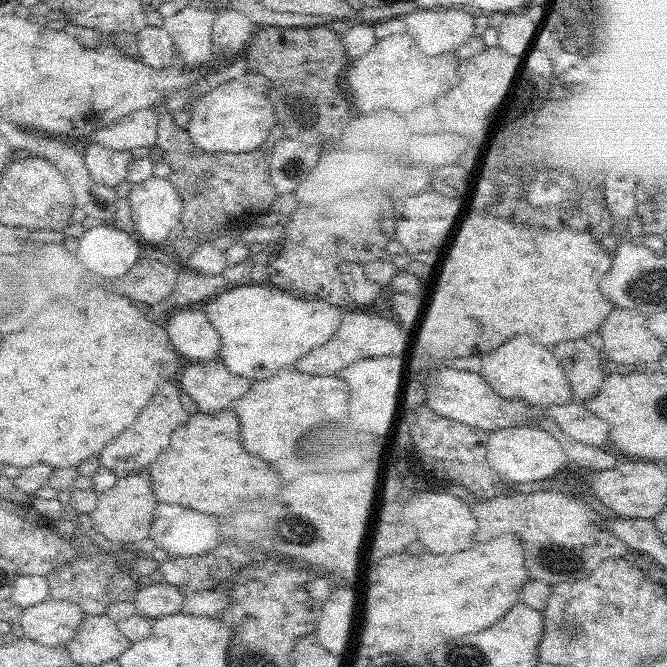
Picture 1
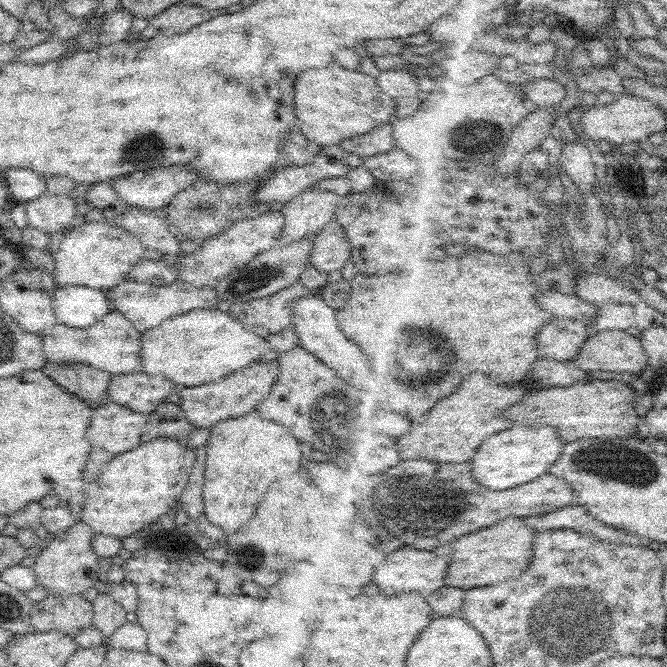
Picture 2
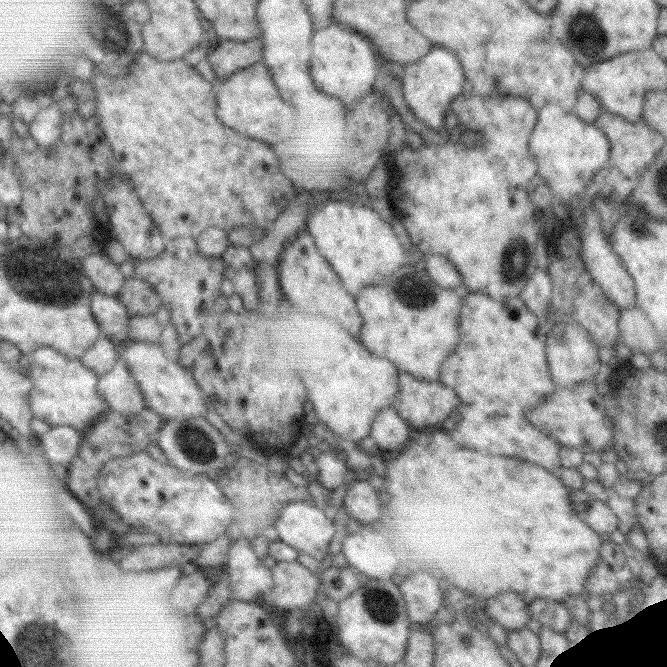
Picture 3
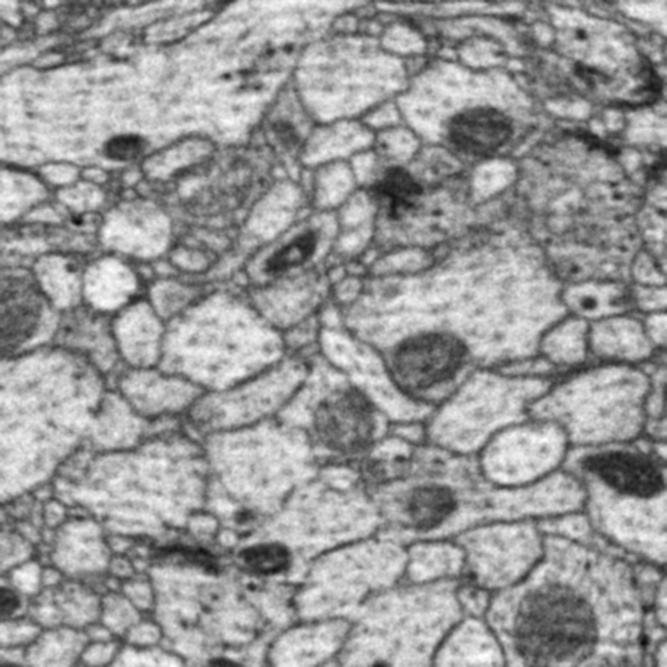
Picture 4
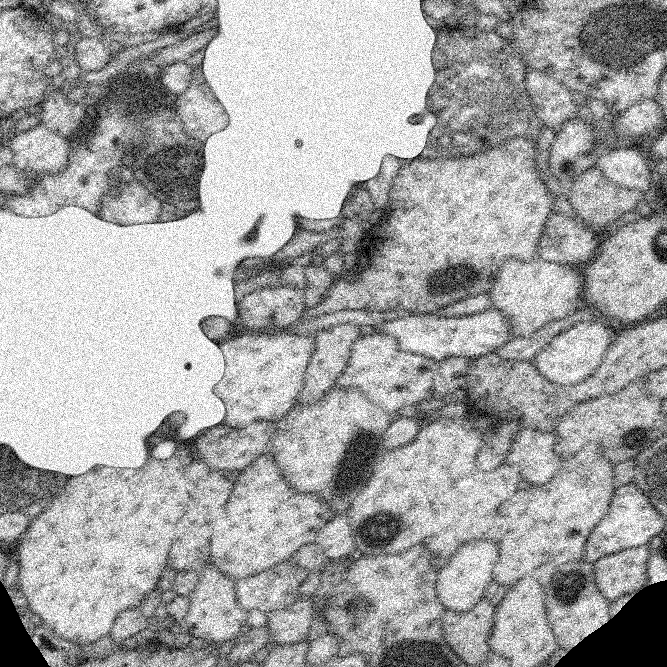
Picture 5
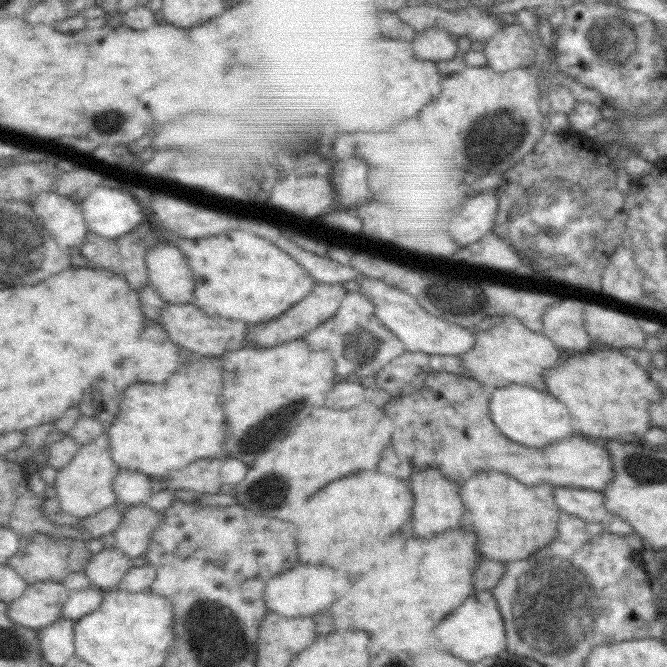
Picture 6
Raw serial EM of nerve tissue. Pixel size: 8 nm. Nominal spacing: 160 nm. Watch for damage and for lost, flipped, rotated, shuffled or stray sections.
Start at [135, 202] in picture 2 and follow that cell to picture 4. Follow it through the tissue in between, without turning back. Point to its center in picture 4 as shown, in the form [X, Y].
[169, 161]

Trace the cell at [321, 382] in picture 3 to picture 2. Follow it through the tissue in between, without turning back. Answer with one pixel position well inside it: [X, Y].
[200, 347]

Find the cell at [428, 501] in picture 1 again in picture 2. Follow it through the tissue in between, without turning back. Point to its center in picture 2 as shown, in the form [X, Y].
[409, 570]

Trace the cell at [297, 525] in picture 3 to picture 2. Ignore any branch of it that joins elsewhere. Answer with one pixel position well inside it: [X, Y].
[96, 254]

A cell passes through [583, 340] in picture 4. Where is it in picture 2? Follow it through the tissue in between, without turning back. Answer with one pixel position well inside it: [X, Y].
[563, 338]

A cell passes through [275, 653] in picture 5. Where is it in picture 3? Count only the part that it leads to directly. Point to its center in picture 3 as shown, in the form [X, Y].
[635, 329]

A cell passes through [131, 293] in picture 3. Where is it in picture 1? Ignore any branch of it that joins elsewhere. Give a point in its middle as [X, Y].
[453, 181]

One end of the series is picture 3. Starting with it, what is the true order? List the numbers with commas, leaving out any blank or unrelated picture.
3, 1, 5, 6, 4, 2

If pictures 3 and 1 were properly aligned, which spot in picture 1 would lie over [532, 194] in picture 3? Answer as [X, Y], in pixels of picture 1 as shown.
[347, 565]

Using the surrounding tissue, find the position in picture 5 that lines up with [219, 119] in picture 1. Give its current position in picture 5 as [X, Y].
[119, 216]

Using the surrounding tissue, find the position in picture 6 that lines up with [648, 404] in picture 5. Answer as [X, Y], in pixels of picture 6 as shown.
[568, 512]

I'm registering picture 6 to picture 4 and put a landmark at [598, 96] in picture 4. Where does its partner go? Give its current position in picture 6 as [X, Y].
[599, 97]

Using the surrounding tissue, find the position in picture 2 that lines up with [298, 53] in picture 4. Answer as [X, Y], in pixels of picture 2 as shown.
[303, 74]

